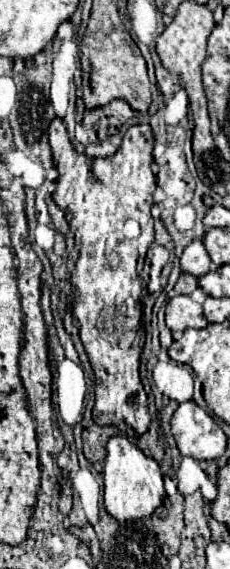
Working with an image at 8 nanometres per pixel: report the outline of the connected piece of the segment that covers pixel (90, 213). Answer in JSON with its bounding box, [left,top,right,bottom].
[50,118,156,436]

